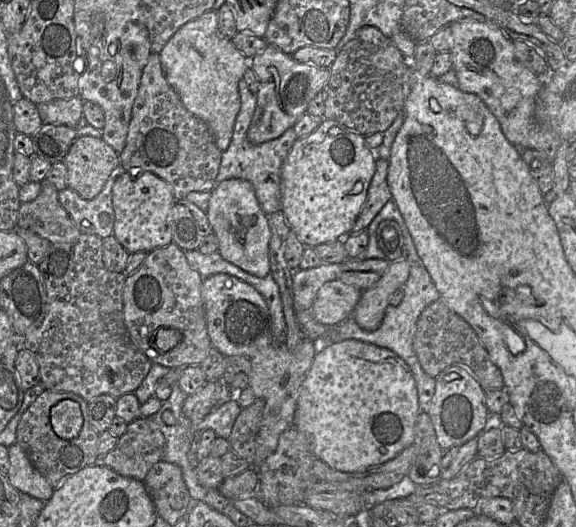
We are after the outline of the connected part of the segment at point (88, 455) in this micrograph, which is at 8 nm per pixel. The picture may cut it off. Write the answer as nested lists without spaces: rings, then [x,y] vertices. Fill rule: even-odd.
[[[46,389],[26,409],[21,417],[16,431],[16,443],[23,449],[34,468],[55,489],[63,479],[73,475],[84,467],[96,464],[98,455],[98,441],[100,434],[90,423],[88,402],[81,396],[66,391],[53,391]],[[62,399],[76,401],[81,408],[83,426],[77,437],[65,440],[59,438],[53,431],[50,422],[51,408]]]

